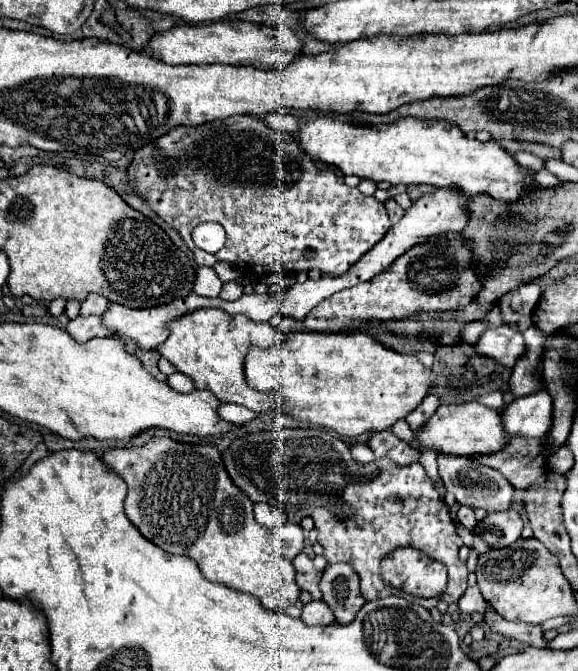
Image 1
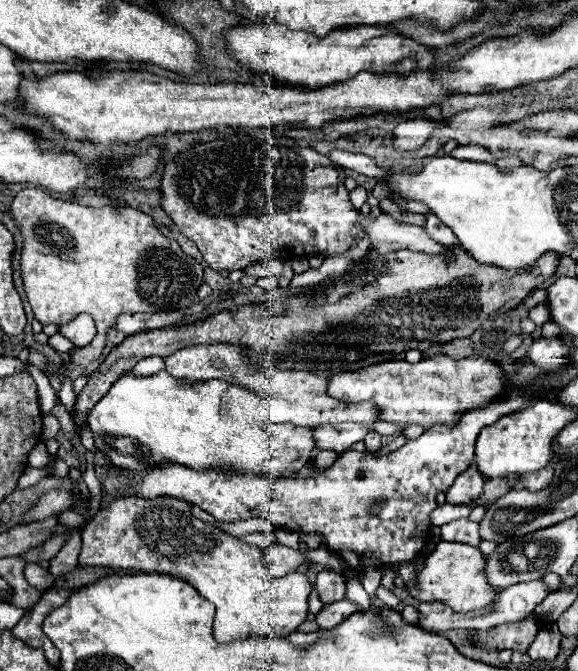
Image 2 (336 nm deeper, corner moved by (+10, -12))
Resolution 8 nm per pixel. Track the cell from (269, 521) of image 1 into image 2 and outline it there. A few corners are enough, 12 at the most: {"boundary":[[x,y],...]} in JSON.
{"boundary":[[253,532],[243,536],[247,544],[261,550],[277,542],[275,534]]}

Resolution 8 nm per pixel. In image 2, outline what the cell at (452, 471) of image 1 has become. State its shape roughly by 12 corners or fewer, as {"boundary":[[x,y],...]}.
{"boundary":[[475,466],[447,490],[447,504],[473,506],[483,492]]}

